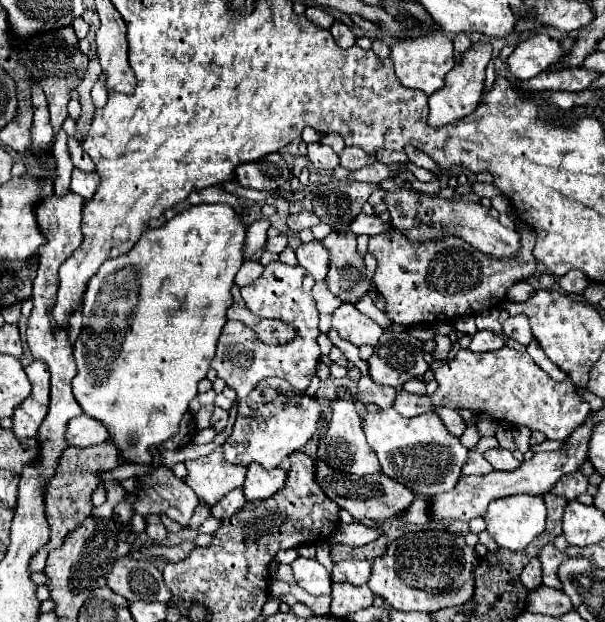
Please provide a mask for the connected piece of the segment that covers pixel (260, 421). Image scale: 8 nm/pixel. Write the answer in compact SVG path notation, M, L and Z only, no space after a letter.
M262 379L248 397L238 401L238 415L232 435L224 443L224 457L230 463L242 467L260 463L264 469L274 469L314 437L320 419L322 407L312 397L304 393L292 393L292 387L284 379Z

